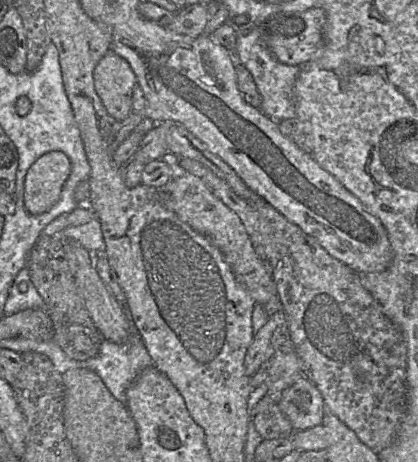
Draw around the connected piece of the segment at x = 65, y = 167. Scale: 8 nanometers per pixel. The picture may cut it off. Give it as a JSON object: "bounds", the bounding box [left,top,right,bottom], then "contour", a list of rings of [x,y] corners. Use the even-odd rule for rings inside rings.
{"bounds":[24,151,71,215],"contour":[[[50,151],[29,168],[24,189],[24,204],[32,215],[48,211],[60,198],[71,172],[71,162],[62,151]]]}

